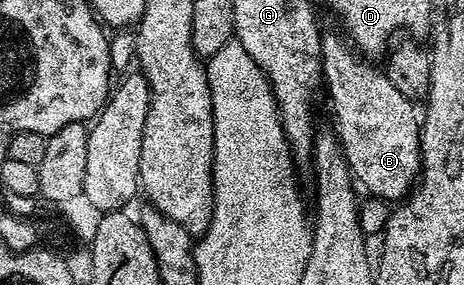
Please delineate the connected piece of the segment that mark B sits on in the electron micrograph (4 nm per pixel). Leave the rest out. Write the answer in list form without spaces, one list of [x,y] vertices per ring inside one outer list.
[[[323,33],[322,73],[325,89],[330,89],[330,106],[334,109],[333,129],[338,135],[350,173],[357,185],[367,190],[367,195],[391,204],[405,199],[415,189],[422,168],[422,132],[420,114],[414,111],[415,103],[407,99],[392,84],[381,65],[373,66],[341,33]]]

